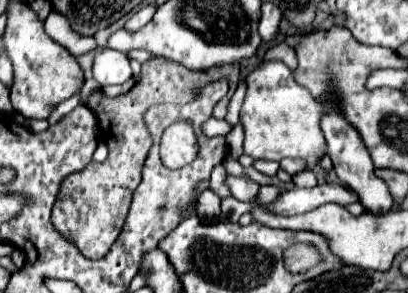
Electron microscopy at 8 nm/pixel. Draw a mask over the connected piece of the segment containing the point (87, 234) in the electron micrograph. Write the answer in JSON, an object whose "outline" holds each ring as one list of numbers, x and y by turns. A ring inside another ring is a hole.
{"outline":[[153,59,143,63,141,77,141,83,125,95,109,99,103,93,95,93,91,97,89,105,97,115,99,137,107,143,109,157,103,163,91,161,85,169,67,175,61,181,61,189,53,205,51,219,57,231,69,237,89,259,101,259,103,255,107,255,123,229,131,205,131,195,141,181,141,169,151,149,149,129,145,129,143,121,147,109,155,103,189,103,205,85,217,81,219,77,225,77,229,83,229,91,213,107,213,117,223,119,227,113,227,103,233,97,239,83,239,65,221,65,219,69,211,69,207,73,191,73,179,63,167,59]]}

